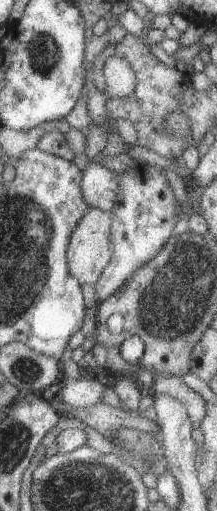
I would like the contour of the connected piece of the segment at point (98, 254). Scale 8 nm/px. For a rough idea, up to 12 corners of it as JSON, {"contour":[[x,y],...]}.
{"contour":[[92,207],[72,234],[70,271],[97,284],[115,256],[113,212]]}

